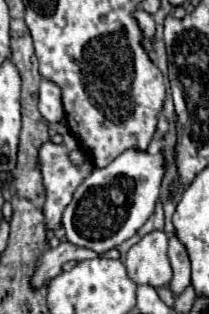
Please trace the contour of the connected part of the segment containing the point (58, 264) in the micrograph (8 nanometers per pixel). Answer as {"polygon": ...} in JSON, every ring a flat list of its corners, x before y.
{"polygon":[[61,242,57,248,49,248,45,254,41,254,35,262,35,272,29,278,33,288,41,288,47,280,55,278,59,274,59,270,63,268,65,262,69,260,85,260,85,258,93,258,95,254,91,250,73,246,71,242]]}

